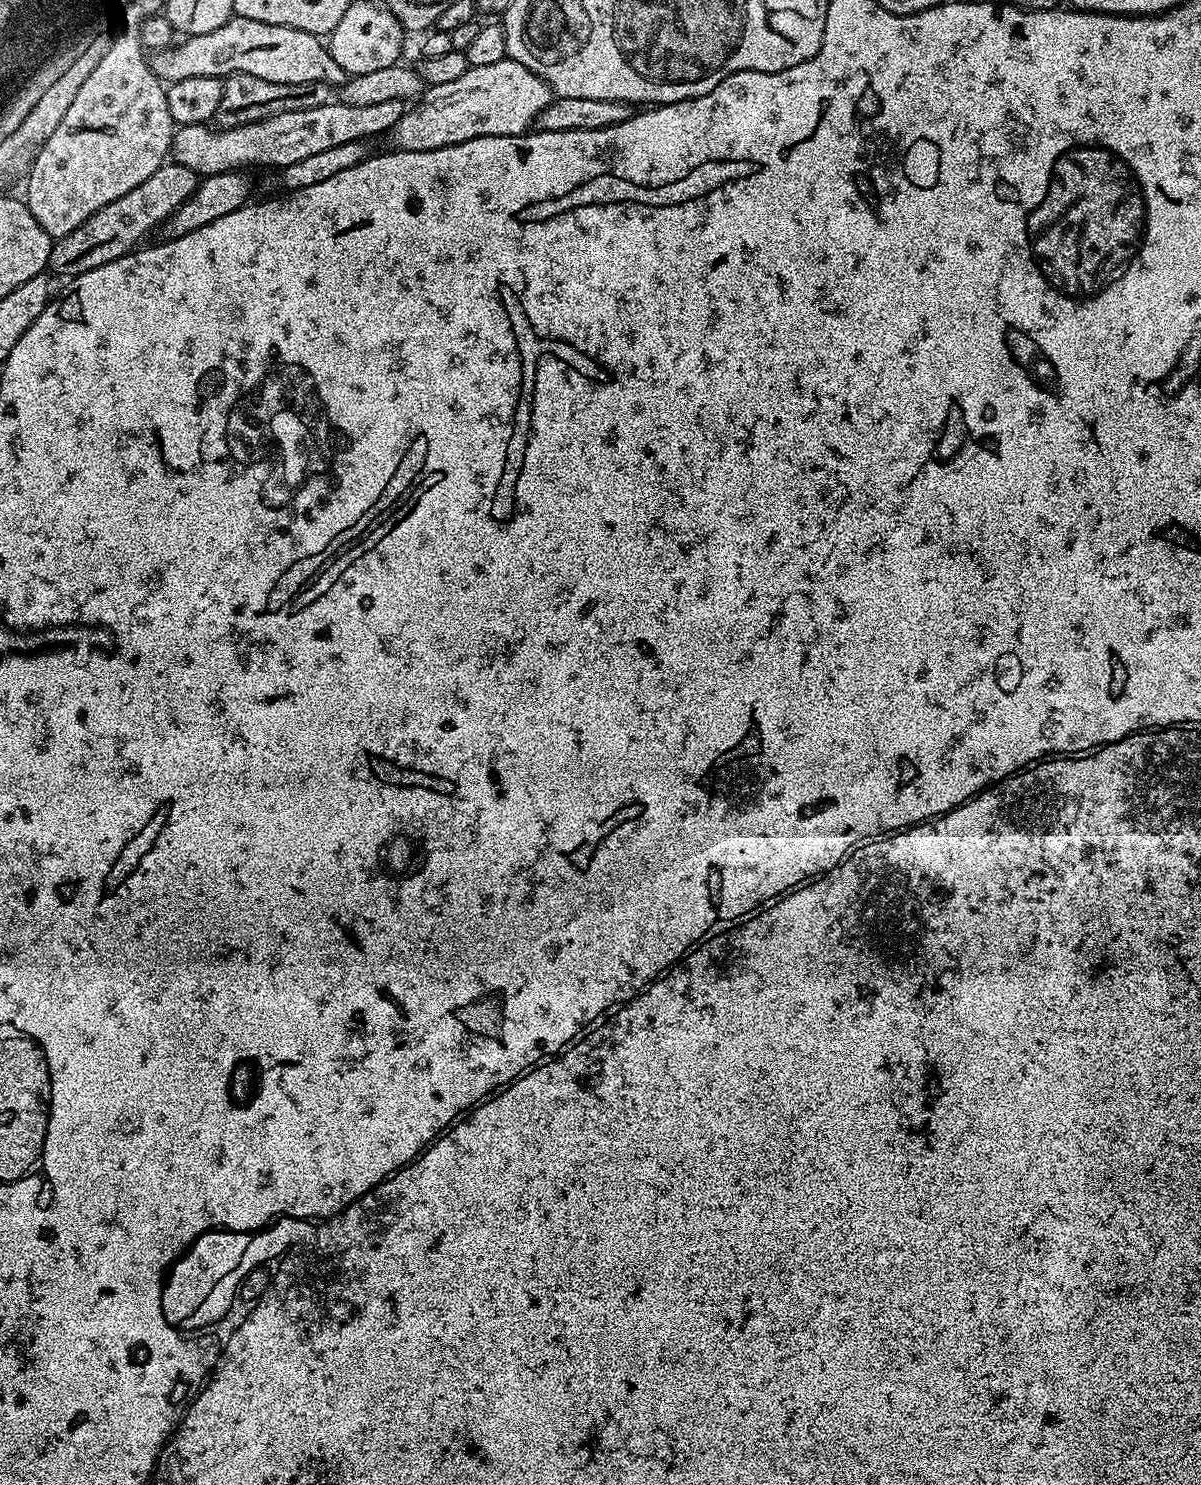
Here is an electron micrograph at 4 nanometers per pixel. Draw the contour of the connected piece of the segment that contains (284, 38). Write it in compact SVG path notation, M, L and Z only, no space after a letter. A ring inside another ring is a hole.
M233 15L231 20L218 26L218 30L210 30L210 34L190 36L173 43L171 48L153 51L150 65L154 75L162 82L203 76L227 78L236 72L275 84L322 82L339 86L349 78L342 66L334 62L321 37L285 24L267 24L238 15Z

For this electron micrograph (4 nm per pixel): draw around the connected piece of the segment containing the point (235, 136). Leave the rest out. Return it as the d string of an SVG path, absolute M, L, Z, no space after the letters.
M402 100L377 102L374 106L350 106L343 102L329 102L313 108L303 108L297 112L279 112L277 116L268 116L264 120L239 124L233 128L215 128L208 124L181 124L172 133L170 156L175 163L194 170L200 178L219 172L244 170L247 169L247 164L269 164L270 167L276 168L275 170L283 170L294 162L302 162L302 158L322 154L322 150L330 150L333 146L343 146L345 142L355 140L367 141L368 136L380 136L383 132L384 135L391 133L392 127L403 118L405 111L406 104Z

